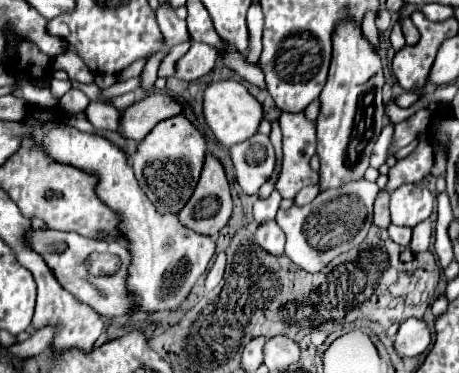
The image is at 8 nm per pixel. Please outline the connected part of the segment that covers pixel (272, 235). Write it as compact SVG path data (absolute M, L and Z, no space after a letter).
M266 220L256 228L256 244L266 248L274 256L284 254L284 232L276 224L276 220Z

